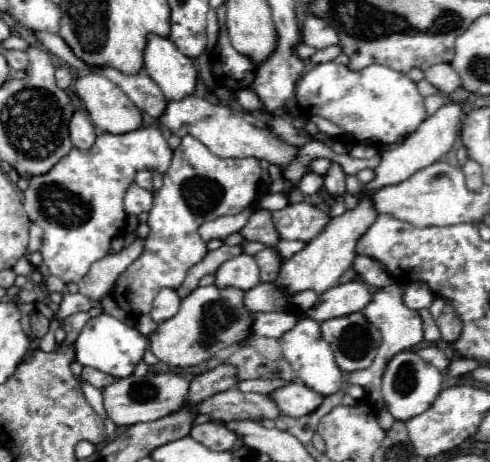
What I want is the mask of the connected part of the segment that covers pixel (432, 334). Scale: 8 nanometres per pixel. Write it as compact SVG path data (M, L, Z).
M421 309L419 313L421 313L423 323L425 323L425 339L427 339L427 341L433 341L433 343L443 341L443 339L441 339L441 331L439 331L439 327L435 325L435 321L433 321L433 317L431 317L431 313L429 313L429 309Z

